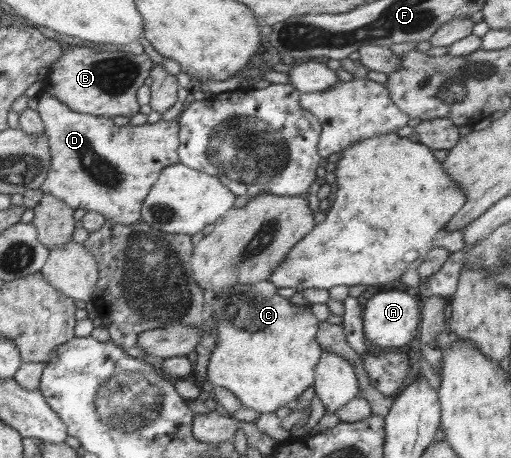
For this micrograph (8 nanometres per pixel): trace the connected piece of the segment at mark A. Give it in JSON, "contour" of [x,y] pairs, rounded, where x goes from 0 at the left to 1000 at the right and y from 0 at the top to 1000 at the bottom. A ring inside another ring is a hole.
{"contour":[[[748,629],[746,635],[730,642],[716,657],[706,690],[708,725],[718,753],[742,760],[798,760],[816,729],[816,705],[820,705],[816,666],[820,664],[818,648],[773,631]]]}

